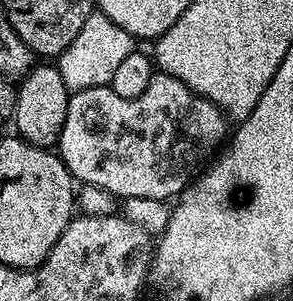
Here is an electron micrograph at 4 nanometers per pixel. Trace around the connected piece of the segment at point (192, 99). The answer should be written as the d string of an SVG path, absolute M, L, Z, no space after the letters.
M156 71L153 72L152 78L150 79L150 87L146 87L146 91L142 91L142 95L138 95L138 99L122 99L122 95L114 95L114 91L108 85L90 87L86 90L73 92L71 96L69 96L68 106L66 107L66 123L62 123L62 131L60 132L58 142L58 156L77 182L83 183L84 185L96 185L98 188L104 188L105 191L112 194L116 199L137 197L138 199L168 201L169 199L179 197L185 187L197 176L198 170L209 164L213 154L225 144L229 133L229 118L225 117L224 112L212 103L210 99L196 96L190 87L186 87L186 83L182 83L182 79L171 77L169 73Z

